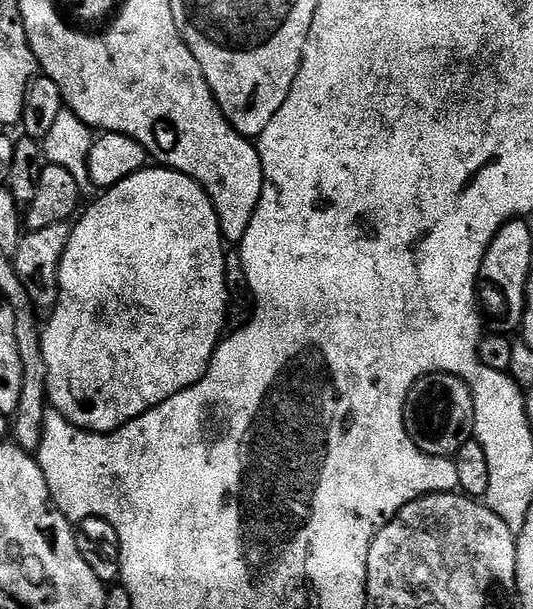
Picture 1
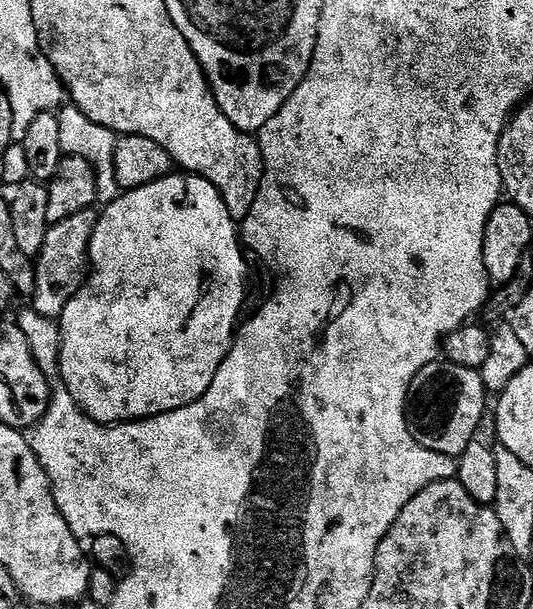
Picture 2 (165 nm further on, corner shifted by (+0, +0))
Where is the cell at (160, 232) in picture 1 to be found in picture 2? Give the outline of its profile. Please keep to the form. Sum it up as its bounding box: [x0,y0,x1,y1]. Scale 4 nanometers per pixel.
[58,174,248,424]

